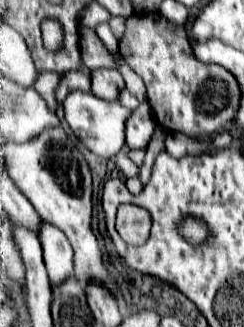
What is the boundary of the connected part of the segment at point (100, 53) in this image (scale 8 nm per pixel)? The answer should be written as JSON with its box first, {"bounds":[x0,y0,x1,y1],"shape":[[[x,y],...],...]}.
{"bounds":[79,29,115,71],"shape":[[[81,29],[81,41],[79,41],[79,45],[81,45],[81,55],[83,55],[83,65],[87,67],[87,71],[101,69],[101,67],[115,69],[115,61],[111,57],[111,53],[101,43],[101,39],[97,37],[95,31]]]}

